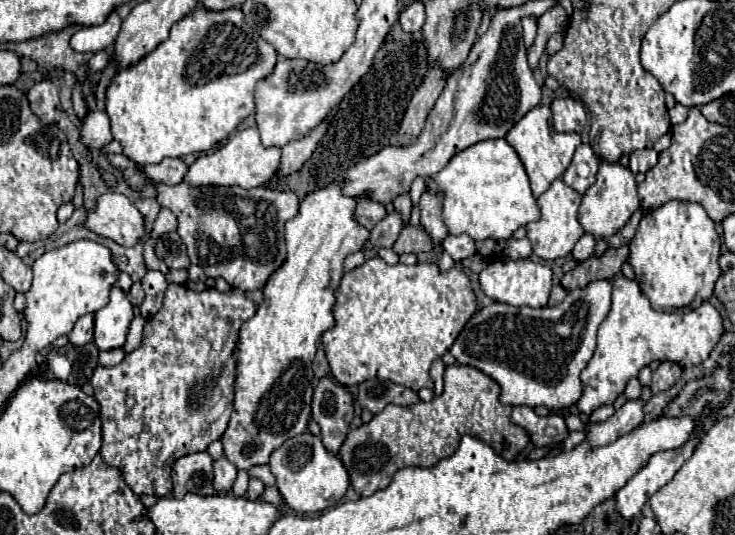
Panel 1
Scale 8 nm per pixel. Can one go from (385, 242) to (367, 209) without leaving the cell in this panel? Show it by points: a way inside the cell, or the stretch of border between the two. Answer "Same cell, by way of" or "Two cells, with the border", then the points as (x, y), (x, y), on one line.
Two cells, with the border (370, 231), (372, 231), (372, 228), (374, 228), (374, 226), (376, 226), (376, 224), (380, 222), (380, 220), (383, 220), (389, 214)

